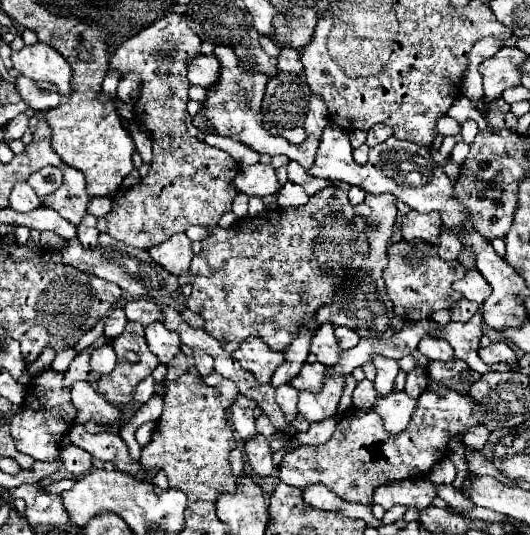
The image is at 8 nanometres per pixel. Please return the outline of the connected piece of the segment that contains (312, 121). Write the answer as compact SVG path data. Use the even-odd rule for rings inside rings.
M311 94L309 110L307 110L307 120L305 120L307 134L315 134L317 138L321 138L323 128L329 124L327 118L329 118L329 112L325 108L325 100L317 98L317 94Z

